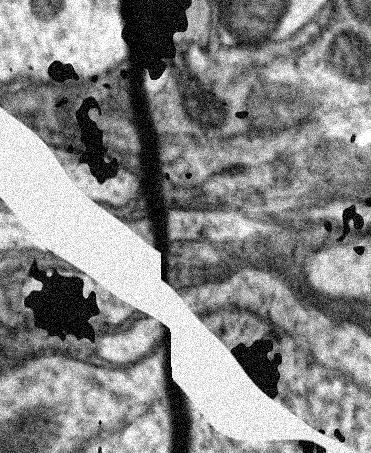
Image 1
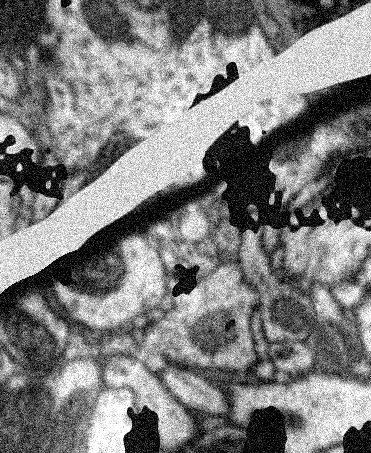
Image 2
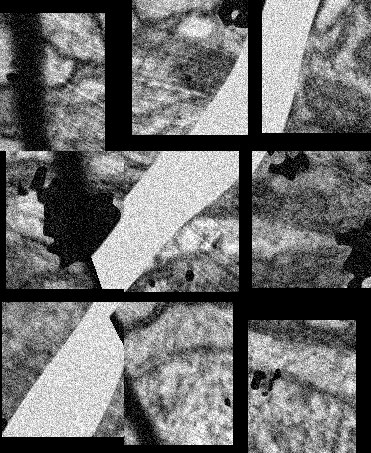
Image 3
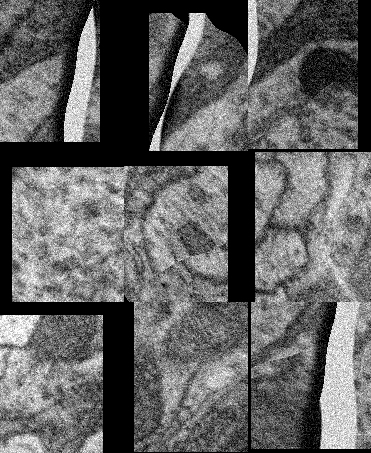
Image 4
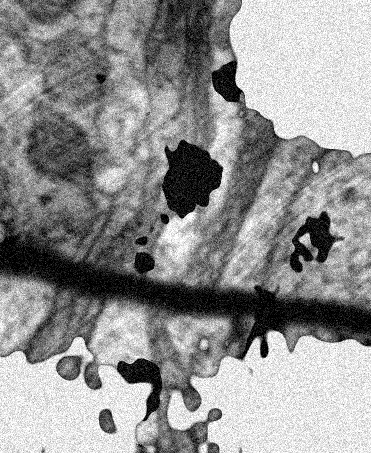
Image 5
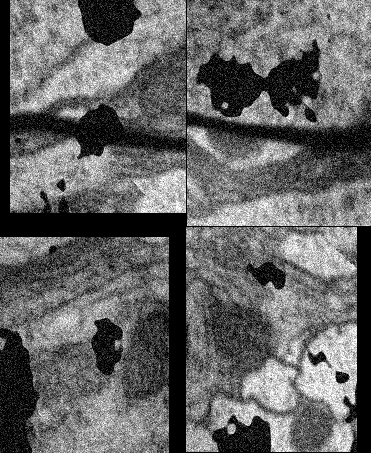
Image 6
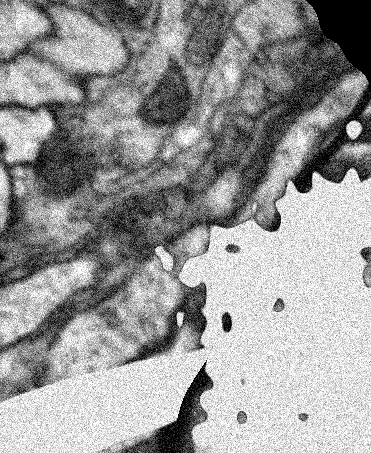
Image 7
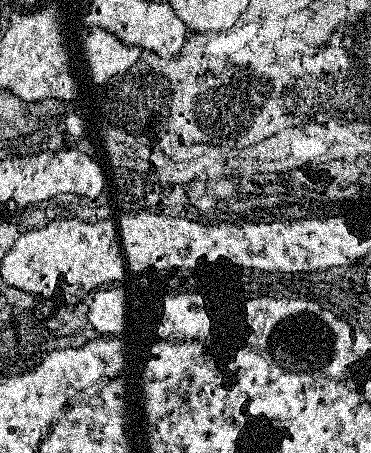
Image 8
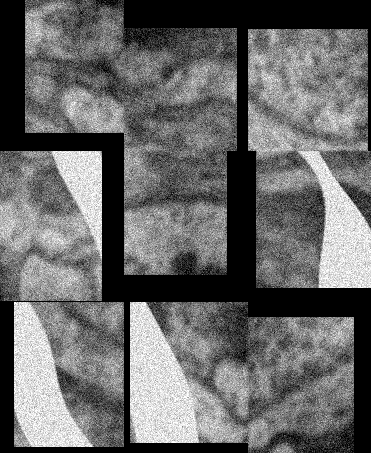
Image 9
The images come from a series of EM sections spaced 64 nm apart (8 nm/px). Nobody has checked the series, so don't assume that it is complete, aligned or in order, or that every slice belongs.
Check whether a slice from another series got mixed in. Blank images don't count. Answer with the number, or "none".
2

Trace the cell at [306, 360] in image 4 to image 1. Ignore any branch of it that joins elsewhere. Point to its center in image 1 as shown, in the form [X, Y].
[127, 347]

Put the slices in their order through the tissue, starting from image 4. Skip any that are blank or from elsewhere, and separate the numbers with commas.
4, 8, 6, 7, 5, 9, 3, 1

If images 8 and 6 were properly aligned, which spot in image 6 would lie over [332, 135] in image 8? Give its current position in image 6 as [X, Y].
[33, 344]

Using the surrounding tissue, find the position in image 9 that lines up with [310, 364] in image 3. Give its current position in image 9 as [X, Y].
[115, 366]

